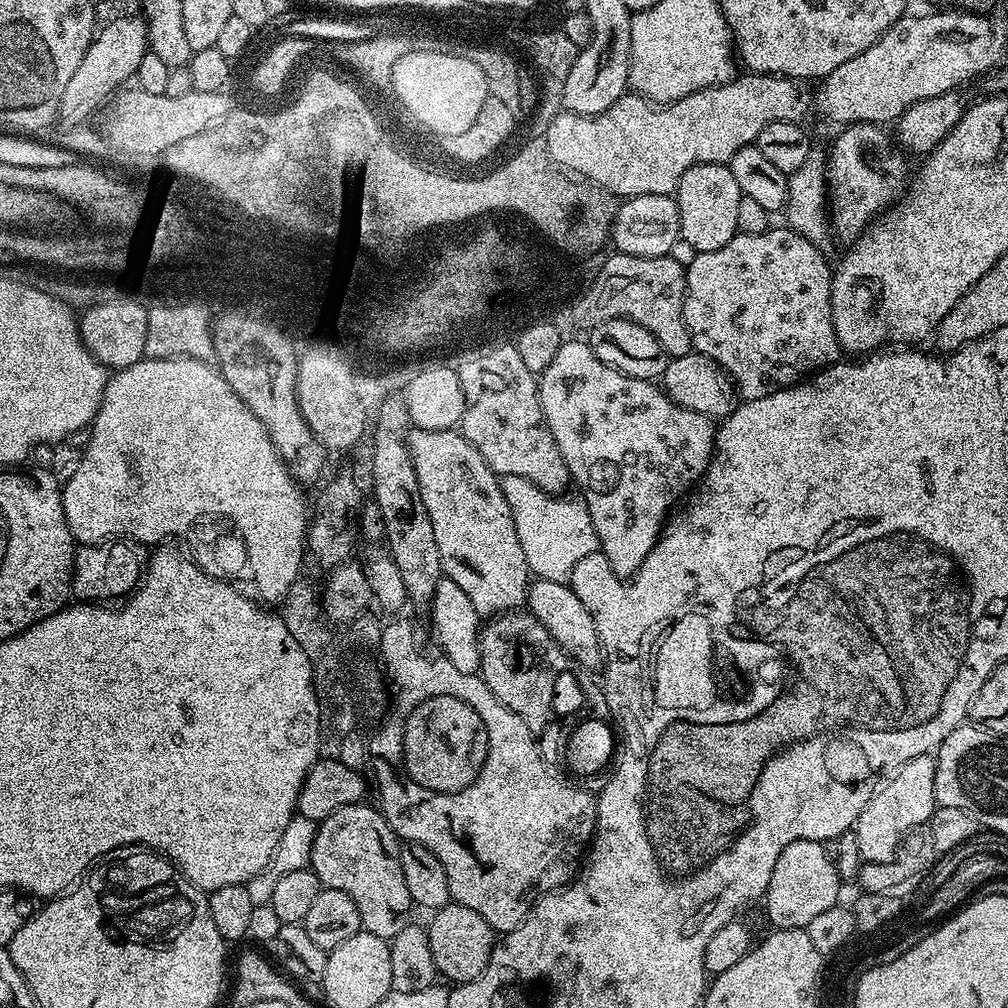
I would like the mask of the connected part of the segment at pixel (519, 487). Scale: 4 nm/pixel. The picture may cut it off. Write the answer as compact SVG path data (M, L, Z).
M517 476L503 477L502 487L514 518L514 530L518 530L518 542L522 542L522 554L526 554L529 573L550 582L571 581L575 564L600 546L583 499L571 500L568 494L544 492L534 482Z

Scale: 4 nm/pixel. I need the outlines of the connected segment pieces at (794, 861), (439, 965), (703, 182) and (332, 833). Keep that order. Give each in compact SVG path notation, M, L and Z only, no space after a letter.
M796 839L779 854L775 872L762 897L762 905L773 929L807 929L808 924L818 918L818 914L837 907L840 887L842 881L835 861L827 854L823 843L819 840Z
M455 902L435 909L433 916L436 917L426 924L426 931L437 973L443 979L445 976L446 979L452 980L453 985L476 980L482 974L482 970L486 970L494 947L494 933L486 918L482 918L482 914L475 910L470 910L470 906L462 906Z
M727 164L690 166L676 184L676 205L680 223L680 239L690 242L696 253L722 250L730 238L738 234L738 206L741 200L738 182Z
M368 802L347 804L319 821L310 867L323 887L342 890L342 894L350 894L350 898L354 898L354 906L358 906L360 927L363 931L391 941L392 937L398 934L398 930L402 930L410 923L411 916L408 915L414 911L414 905L410 898L410 890L406 890L406 878L402 878L398 837L385 820L384 813L373 805L372 808Z

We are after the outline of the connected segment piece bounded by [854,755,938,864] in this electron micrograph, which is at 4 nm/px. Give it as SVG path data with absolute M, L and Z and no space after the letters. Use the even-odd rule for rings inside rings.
M931 755L919 756L897 768L892 780L883 785L870 798L870 802L856 819L854 831L858 838L858 850L865 864L890 862L897 859L900 843L909 832L927 825L937 808L934 778L936 762Z

